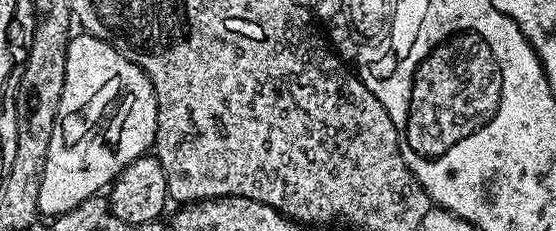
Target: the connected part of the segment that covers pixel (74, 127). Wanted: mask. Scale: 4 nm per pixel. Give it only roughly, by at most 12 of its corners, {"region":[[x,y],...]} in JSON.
{"region":[[70,39],[40,215],[106,191],[155,145],[151,77]]}

